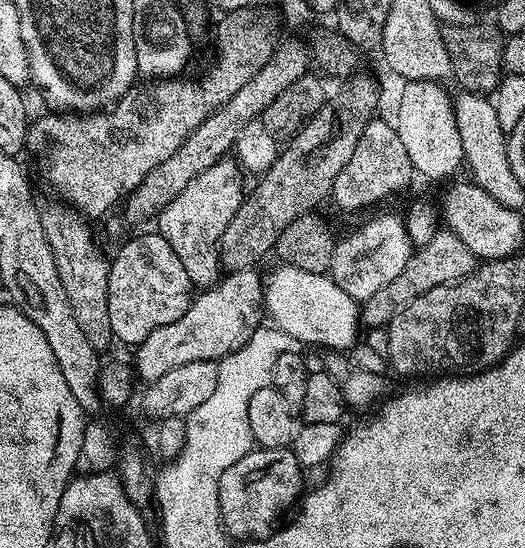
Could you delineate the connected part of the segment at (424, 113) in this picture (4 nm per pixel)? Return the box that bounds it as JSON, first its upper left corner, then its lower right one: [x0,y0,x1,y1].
[395,81,464,179]

